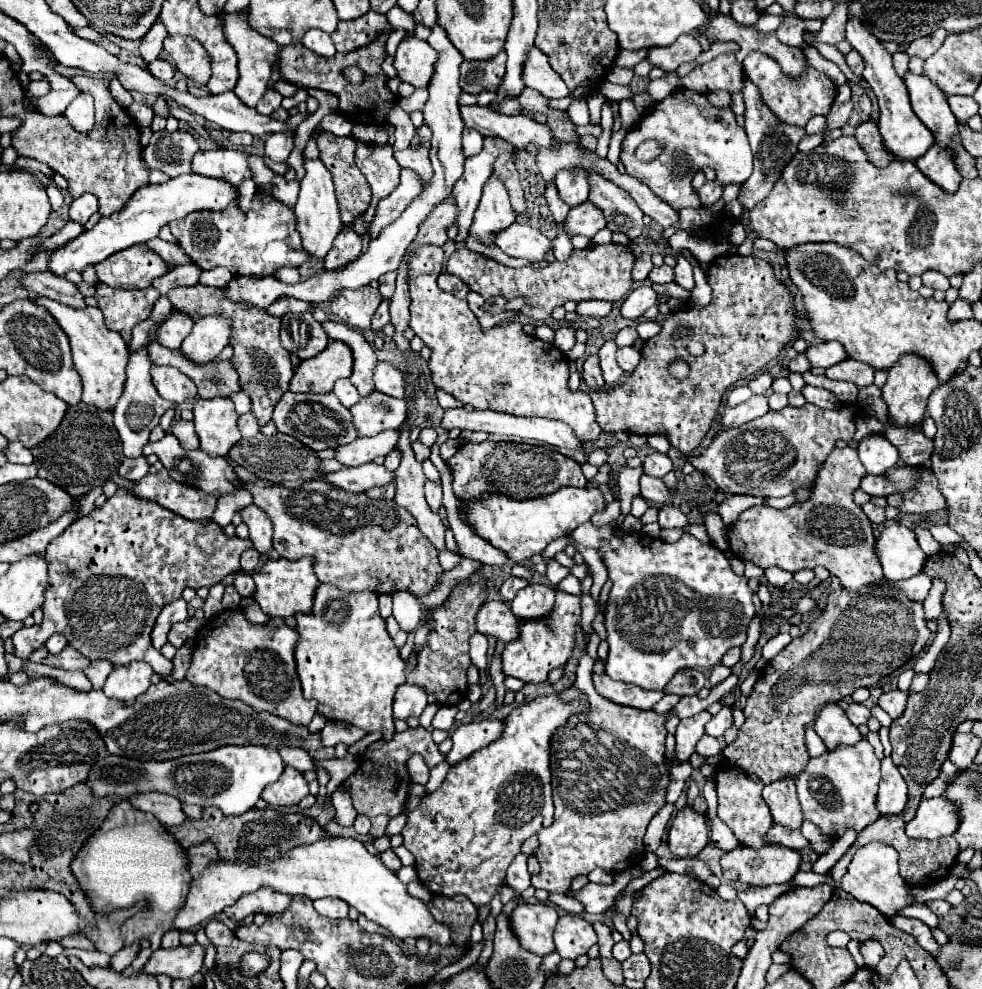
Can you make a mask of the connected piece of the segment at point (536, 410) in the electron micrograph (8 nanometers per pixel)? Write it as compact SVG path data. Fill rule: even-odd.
M427 245L427 249L413 251L409 261L409 293L411 293L411 321L409 327L419 335L431 349L429 371L435 387L453 395L463 405L473 405L473 409L493 409L519 417L547 417L565 421L581 441L595 441L601 433L595 421L595 409L587 393L569 391L567 379L567 357L553 343L545 343L535 335L523 333L521 323L501 323L491 329L481 329L477 317L467 307L465 299L457 299L439 289L437 277L443 269L443 249Z

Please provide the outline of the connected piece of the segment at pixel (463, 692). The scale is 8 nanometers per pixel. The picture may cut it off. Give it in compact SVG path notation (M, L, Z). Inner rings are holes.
M481 569L469 575L467 579L459 581L445 603L435 609L431 615L431 631L427 637L425 647L417 653L417 667L407 673L407 681L421 685L427 693L433 693L441 705L455 705L467 697L467 667L469 661L469 637L477 631L475 629L475 615L477 609L487 599L487 579L483 577Z

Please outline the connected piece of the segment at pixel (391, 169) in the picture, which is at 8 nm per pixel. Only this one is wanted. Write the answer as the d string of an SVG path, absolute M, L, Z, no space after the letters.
M357 145L355 153L355 163L361 169L361 173L367 177L371 185L371 205L365 211L365 231L369 233L369 223L375 217L377 211L377 201L381 197L387 197L399 183L399 171L401 167L397 165L393 157L393 147L391 145Z

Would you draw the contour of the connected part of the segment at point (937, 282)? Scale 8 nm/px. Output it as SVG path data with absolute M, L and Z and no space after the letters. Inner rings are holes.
M931 269L929 273L923 273L921 279L923 279L923 285L927 285L931 289L941 289L941 291L949 289L949 279L943 273L937 273L935 269Z

